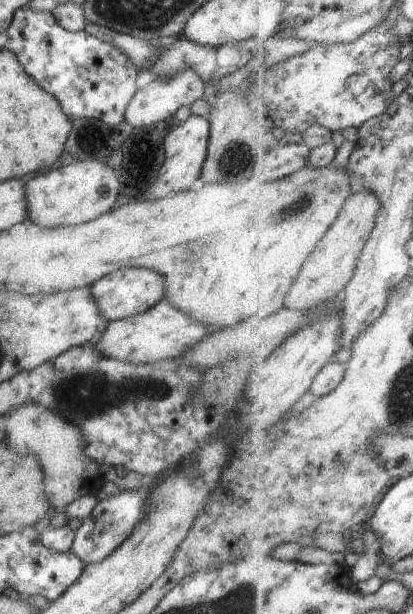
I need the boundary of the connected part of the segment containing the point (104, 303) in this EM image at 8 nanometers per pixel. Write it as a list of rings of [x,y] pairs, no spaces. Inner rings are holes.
[[[119,268],[105,274],[88,286],[99,313],[108,321],[120,320],[147,311],[164,294],[164,279],[156,271],[147,268]]]

